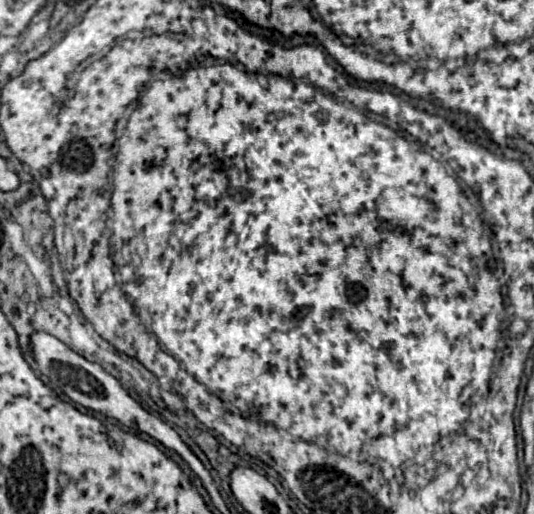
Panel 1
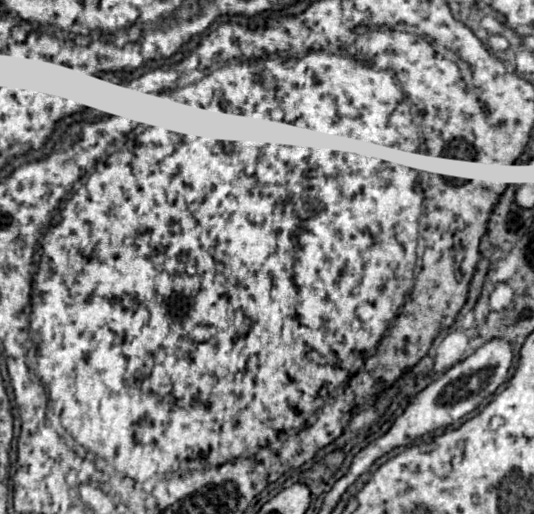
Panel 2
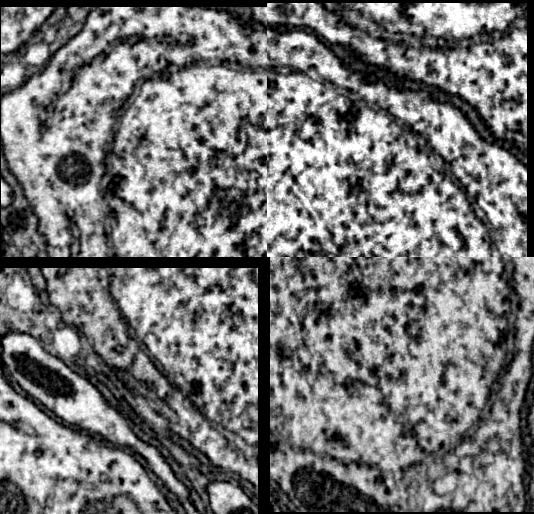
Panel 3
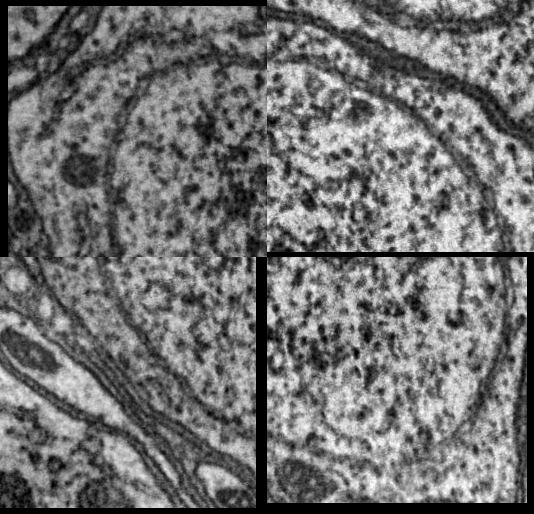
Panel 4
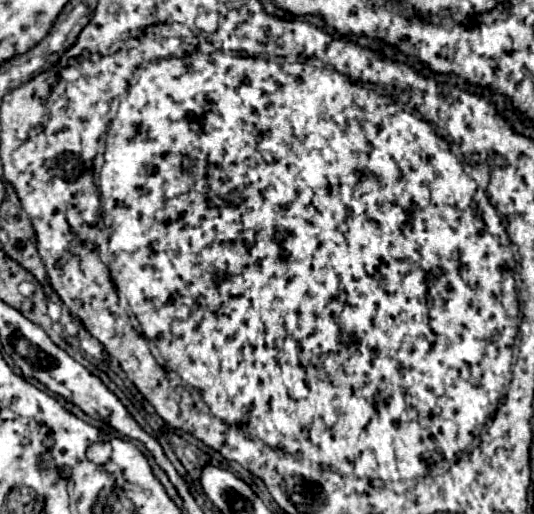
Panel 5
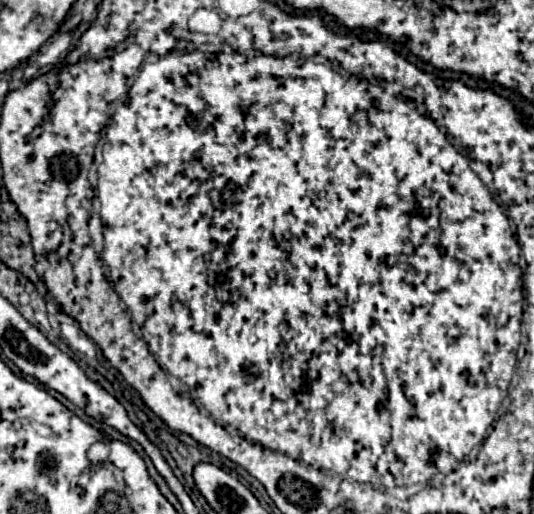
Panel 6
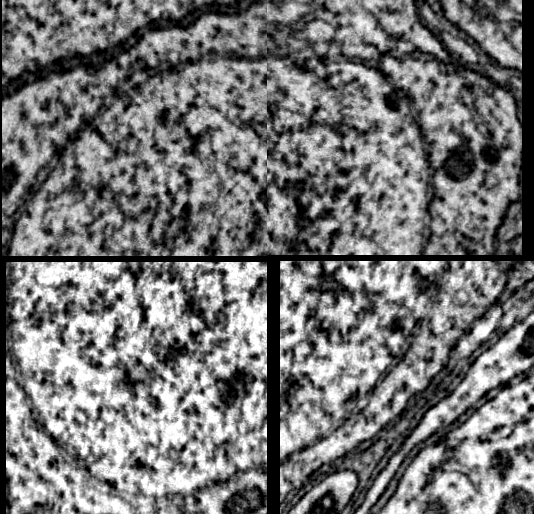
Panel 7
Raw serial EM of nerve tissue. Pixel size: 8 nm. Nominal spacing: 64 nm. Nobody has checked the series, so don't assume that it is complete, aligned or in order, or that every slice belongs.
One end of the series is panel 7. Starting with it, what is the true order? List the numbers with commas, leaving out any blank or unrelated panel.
7, 6, 5, 4, 3, 2, 1

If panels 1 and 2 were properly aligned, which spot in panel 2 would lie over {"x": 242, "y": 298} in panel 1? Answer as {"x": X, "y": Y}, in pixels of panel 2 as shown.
{"x": 279, "y": 313}

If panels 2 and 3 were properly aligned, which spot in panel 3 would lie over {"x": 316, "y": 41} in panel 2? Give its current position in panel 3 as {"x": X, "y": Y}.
{"x": 218, "y": 57}

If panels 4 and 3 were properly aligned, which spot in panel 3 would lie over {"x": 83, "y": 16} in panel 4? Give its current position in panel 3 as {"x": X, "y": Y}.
{"x": 75, "y": 17}

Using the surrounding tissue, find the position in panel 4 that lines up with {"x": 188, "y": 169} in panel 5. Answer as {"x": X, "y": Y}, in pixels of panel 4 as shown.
{"x": 196, "y": 175}

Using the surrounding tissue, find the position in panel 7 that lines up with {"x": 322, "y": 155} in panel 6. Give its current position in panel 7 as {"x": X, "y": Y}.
{"x": 214, "y": 151}

